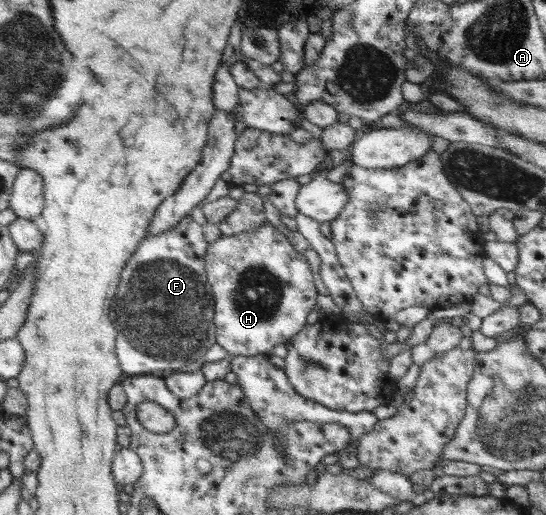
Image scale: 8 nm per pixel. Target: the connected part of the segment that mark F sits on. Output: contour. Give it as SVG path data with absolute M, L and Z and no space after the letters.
M188 216L176 228L162 232L160 236L148 235L124 267L110 316L118 332L117 353L125 377L148 376L156 370L181 371L185 363L204 361L208 350L217 344L215 296L205 260L209 246L202 225Z

